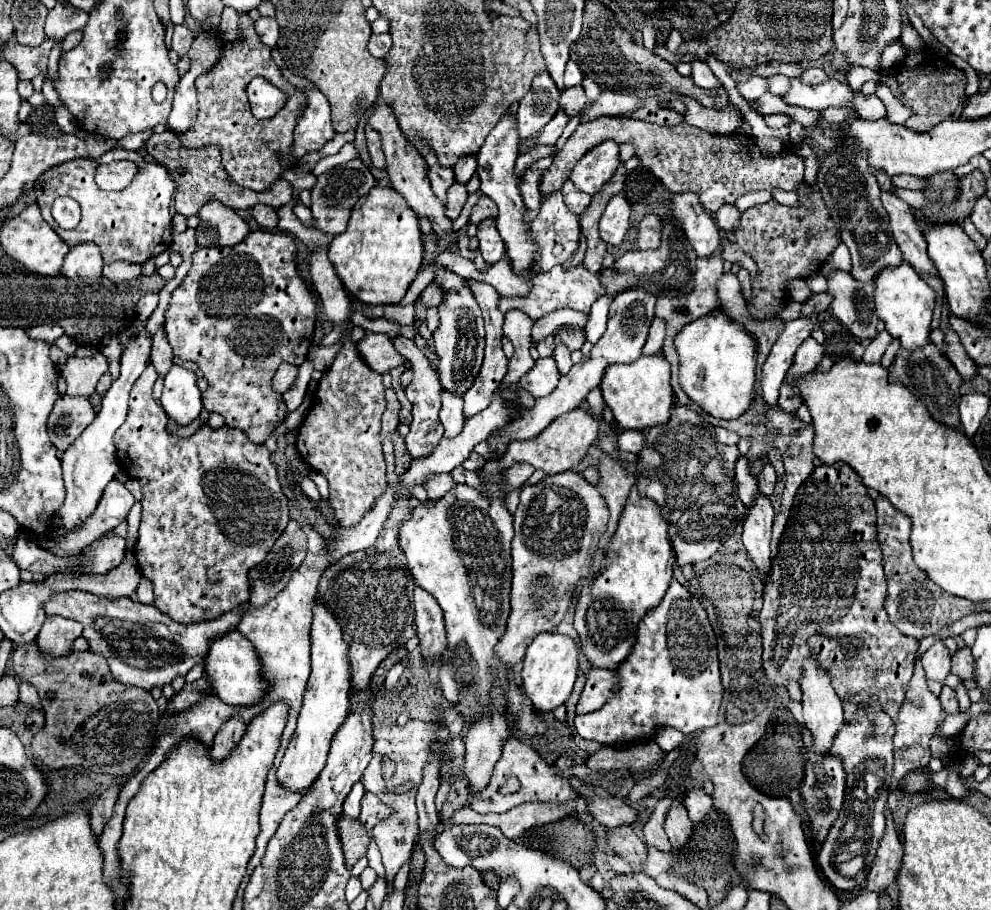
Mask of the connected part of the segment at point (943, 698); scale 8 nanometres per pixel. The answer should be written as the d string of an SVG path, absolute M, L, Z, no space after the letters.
M942 687L942 693L940 693L940 703L942 703L942 709L946 713L956 713L958 711L958 699L954 695L954 691L950 687Z

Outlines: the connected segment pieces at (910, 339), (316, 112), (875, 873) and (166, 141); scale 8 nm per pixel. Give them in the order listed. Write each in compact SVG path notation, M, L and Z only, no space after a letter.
M900 263L898 267L886 267L874 277L874 303L878 319L886 323L886 331L892 337L900 339L904 349L920 349L928 343L934 299L936 293L908 263Z
M305 88L303 91L308 97L308 103L300 123L294 129L292 151L296 159L300 159L308 151L318 151L334 135L334 129L330 125L330 105L326 97L317 88Z
M888 807L884 811L884 815L886 815L886 831L878 843L876 859L874 859L874 863L868 871L868 879L866 879L866 887L874 889L878 893L886 891L894 885L896 869L900 869L900 861L902 861L902 853L904 853L898 831L894 827L892 813Z
M166 129L164 133L154 133L146 143L146 151L156 163L164 165L168 169L168 173L172 175L172 179L176 183L174 207L180 215L186 215L186 217L196 215L198 209L212 199L216 199L232 209L250 209L258 203L282 207L294 199L294 189L286 179L280 179L276 185L272 185L272 189L268 189L268 193L256 193L252 189L244 189L244 187L236 185L228 177L226 169L220 163L220 149L216 149L212 145L204 147L204 149L184 149L178 143L178 137L174 137L174 133L170 129Z

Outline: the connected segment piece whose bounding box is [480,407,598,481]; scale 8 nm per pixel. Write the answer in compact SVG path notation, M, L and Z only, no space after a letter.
M582 407L572 409L568 413L564 413L562 417L556 417L540 435L536 435L534 439L526 439L526 441L510 441L508 443L508 451L502 458L502 461L487 461L484 465L480 478L488 481L491 476L504 469L508 469L514 463L530 463L534 469L542 469L546 475L558 475L564 471L572 471L576 465L582 463L584 455L588 453L588 449L594 445L598 437L598 421L586 413Z

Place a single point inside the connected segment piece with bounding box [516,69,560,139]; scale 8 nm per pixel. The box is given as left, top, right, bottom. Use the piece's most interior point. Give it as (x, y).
(542, 101)

